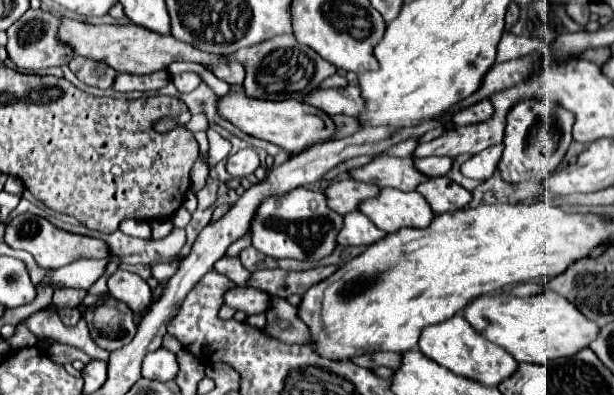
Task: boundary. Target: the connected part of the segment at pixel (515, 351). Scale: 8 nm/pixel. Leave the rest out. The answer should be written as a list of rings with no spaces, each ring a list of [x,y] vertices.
[[[545,289],[537,295],[529,297],[505,297],[505,295],[483,295],[477,297],[463,309],[465,319],[473,325],[473,329],[483,335],[487,341],[503,347],[511,353],[519,363],[535,363],[545,365],[559,357],[575,355],[585,349],[593,339],[597,339],[597,323],[585,319],[581,311],[561,295]]]

